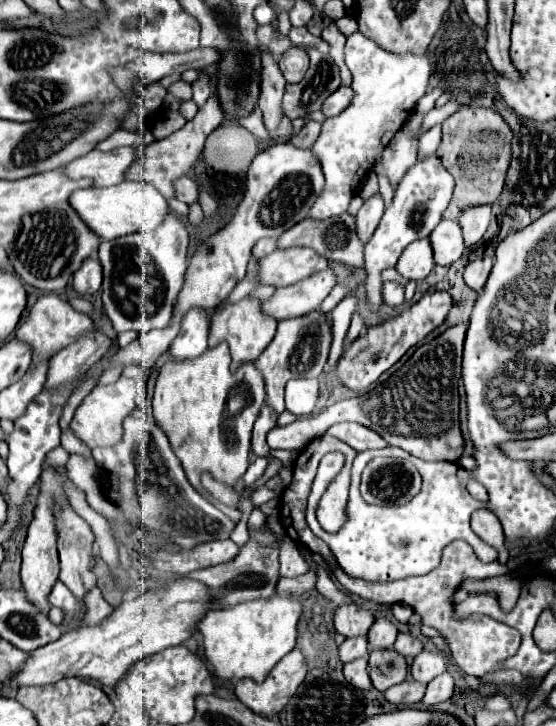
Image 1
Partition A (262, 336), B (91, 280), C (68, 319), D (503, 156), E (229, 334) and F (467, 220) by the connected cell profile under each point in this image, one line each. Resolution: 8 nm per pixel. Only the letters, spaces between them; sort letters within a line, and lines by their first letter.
A E
B
C
D
F

